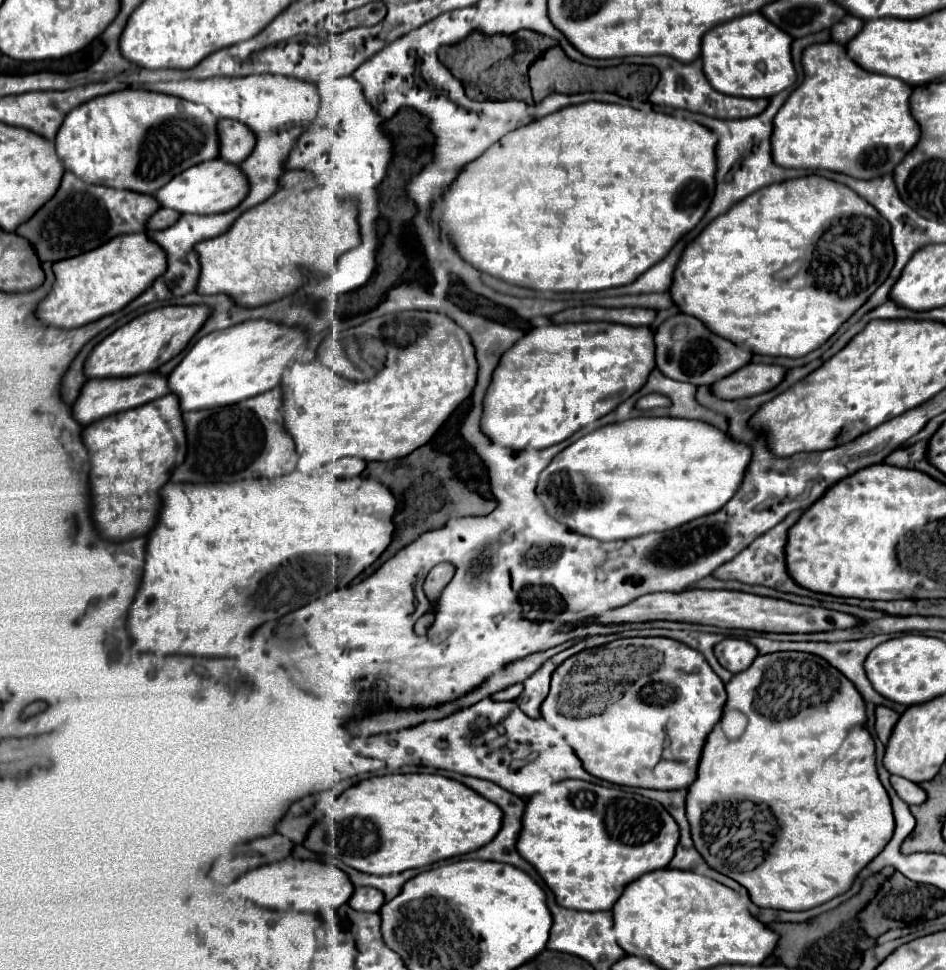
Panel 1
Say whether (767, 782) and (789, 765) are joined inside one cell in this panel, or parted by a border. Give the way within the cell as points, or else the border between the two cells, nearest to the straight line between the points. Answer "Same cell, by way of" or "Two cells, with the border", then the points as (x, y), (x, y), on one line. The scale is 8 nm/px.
Same cell, by way of (784, 785)

